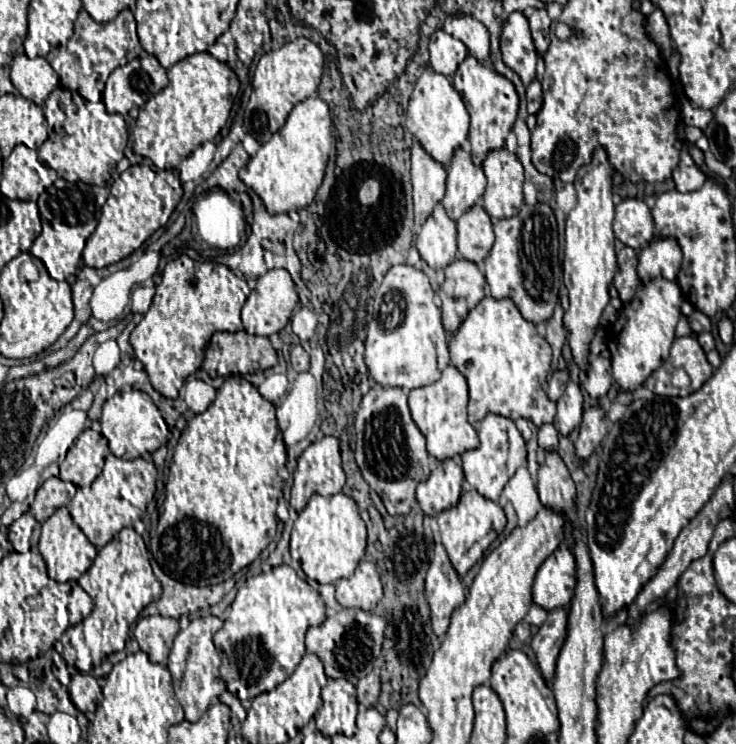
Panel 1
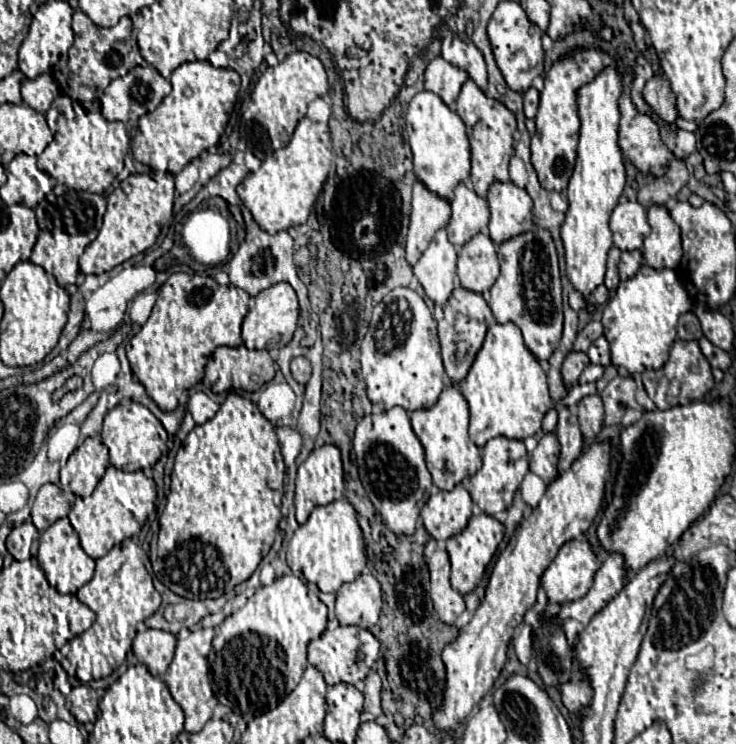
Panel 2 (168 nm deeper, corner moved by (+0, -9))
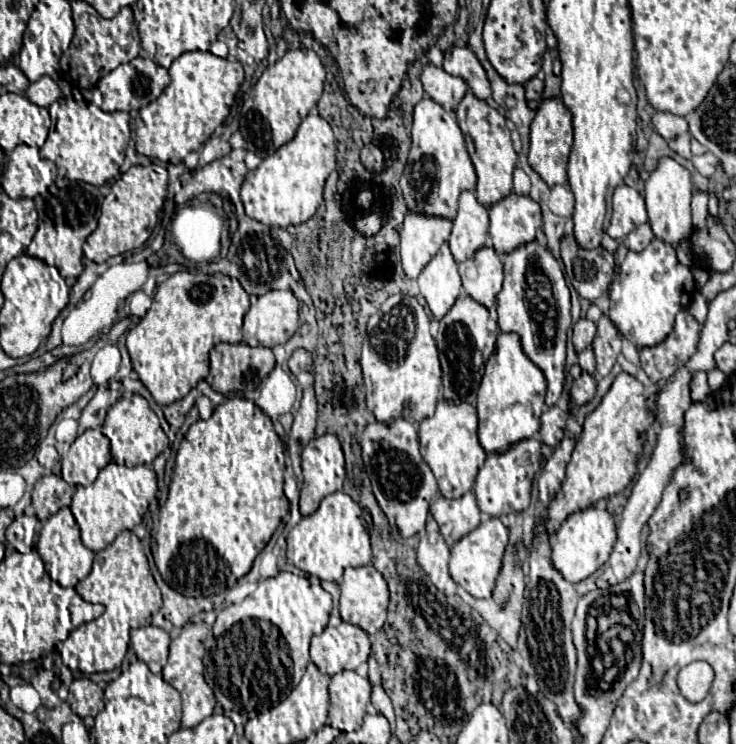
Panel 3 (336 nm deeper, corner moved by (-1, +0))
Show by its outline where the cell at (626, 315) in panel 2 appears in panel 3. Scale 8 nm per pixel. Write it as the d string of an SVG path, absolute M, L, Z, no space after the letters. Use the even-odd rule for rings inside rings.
M652 239L642 253L628 253L620 265L618 275L610 285L610 319L620 331L620 335L636 345L636 349L652 347L664 341L672 331L674 317L684 305L688 307L694 293L692 271L682 265L676 257L676 251L660 241Z

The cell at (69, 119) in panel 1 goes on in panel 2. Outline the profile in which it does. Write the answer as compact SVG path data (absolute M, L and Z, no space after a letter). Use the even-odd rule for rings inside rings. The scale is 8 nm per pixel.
M65 94L54 100L46 114L46 121L53 133L53 141L45 152L39 158L23 153L17 155L7 166L7 174L11 168L11 172L27 172L33 176L39 184L39 202L55 187L54 178L63 180L71 190L103 194L113 184L115 176L123 170L123 156L129 150L129 136L123 122L105 120L100 112L89 113ZM37 160L45 171L37 167Z

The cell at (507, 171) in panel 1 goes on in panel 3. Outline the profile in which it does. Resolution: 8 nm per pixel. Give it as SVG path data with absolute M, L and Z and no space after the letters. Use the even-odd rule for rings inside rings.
M512 191L490 207L488 233L498 255L532 241L540 225L540 205L528 195L518 195Z

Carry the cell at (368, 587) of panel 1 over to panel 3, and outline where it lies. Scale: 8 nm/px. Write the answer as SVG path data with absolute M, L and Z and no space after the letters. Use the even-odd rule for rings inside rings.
M372 565L344 569L344 577L340 581L340 615L346 623L358 625L372 635L384 625L386 607L388 607L388 587L380 571L376 571Z

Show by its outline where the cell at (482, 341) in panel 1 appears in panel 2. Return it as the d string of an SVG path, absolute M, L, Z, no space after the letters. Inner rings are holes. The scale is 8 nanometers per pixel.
M493 324L487 332L487 338L483 342L483 350L479 350L467 378L459 384L461 394L465 396L469 408L471 408L471 426L469 426L469 436L471 440L483 448L491 438L497 436L505 436L509 440L523 440L527 436L535 436L537 432L541 432L541 422L543 416L549 408L559 408L559 406L569 406L569 404L577 404L577 398L567 396L567 400L561 402L553 402L549 396L549 386L547 386L547 376L541 368L541 364L537 362L537 358L527 350L523 336L519 334L519 328L515 324Z

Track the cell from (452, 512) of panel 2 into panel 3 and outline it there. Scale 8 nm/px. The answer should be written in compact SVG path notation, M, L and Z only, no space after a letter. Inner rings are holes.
M470 491L458 499L446 499L440 495L430 505L430 513L448 545L454 545L462 535L470 533L480 523L480 509L474 493Z

